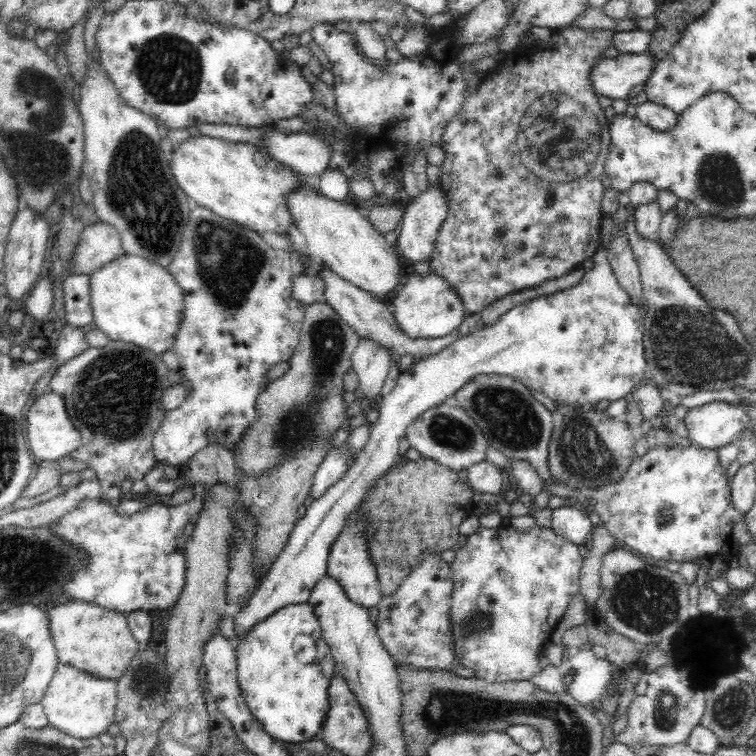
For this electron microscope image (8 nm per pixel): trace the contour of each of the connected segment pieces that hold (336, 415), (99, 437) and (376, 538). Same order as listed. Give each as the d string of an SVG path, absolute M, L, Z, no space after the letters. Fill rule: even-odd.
M326 302L314 303L304 307L304 322L299 342L288 360L289 367L277 379L270 381L264 390L256 396L254 404L254 422L250 422L249 430L236 443L232 452L234 463L242 475L259 477L262 473L277 467L284 459L304 454L310 447L322 446L342 429L347 417L344 405L345 374L353 368L352 353L358 346L358 335L355 330L338 317L334 309Z
M109 341L104 348L88 347L82 354L59 365L52 375L48 391L62 395L66 413L80 434L80 446L68 456L76 462L84 462L86 468L94 470L100 487L100 501L114 504L123 498L120 492L122 482L142 480L159 465L153 451L153 439L167 413L161 398L163 392L171 386L168 372L161 354L130 343Z
M424 456L418 462L406 461L399 467L393 465L375 482L363 502L363 510L369 516L369 525L365 534L367 534L369 553L377 567L379 589L383 597L394 594L401 582L420 566L426 556L432 552L454 549L460 535L458 526L465 517L473 515L474 493L468 482L462 483L458 479L456 471Z

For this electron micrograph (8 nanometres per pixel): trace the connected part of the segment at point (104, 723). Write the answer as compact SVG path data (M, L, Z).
M59 663L40 704L50 726L74 738L86 740L106 733L108 726L114 722L117 706L116 684L110 678L97 678Z

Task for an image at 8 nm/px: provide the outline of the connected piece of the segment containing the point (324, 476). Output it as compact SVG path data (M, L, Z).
M342 443L339 448L332 449L325 453L320 466L312 476L312 484L308 492L308 496L313 501L318 500L324 493L332 488L346 472L346 464L350 462L350 453L348 453L348 445Z

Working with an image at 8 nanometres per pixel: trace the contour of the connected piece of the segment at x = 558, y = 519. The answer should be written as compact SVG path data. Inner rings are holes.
M563 505L551 514L551 528L562 538L582 544L586 536L593 532L588 514L572 506Z

